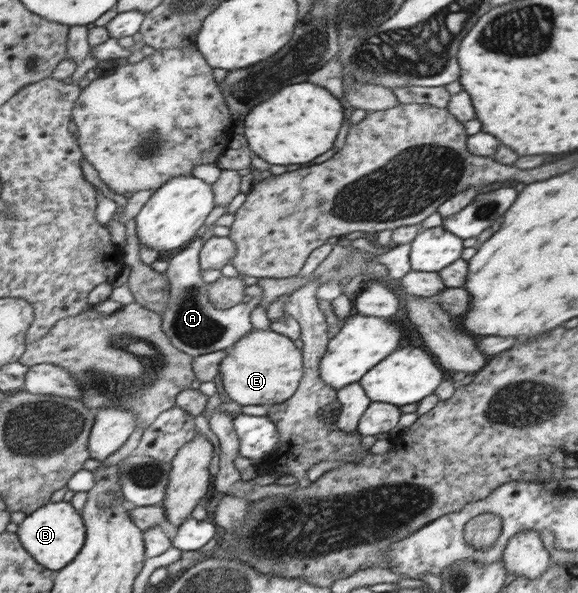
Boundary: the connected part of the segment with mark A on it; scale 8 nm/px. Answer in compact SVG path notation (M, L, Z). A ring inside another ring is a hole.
M201 237L194 239L169 260L170 266L165 272L170 279L171 293L163 312L163 329L176 348L193 357L230 349L247 336L253 330L250 314L261 302L260 297L253 297L247 303L220 309L210 300L209 283L202 278L201 267L201 250L206 241Z

